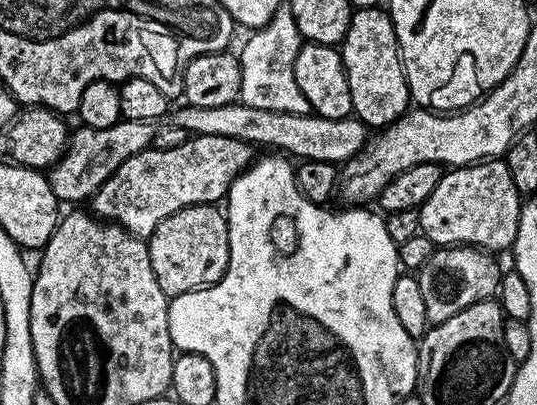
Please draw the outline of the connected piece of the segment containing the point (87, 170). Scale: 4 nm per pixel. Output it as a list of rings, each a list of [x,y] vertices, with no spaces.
[[[123,119],[122,121],[118,123],[109,125],[109,129],[93,129],[92,127],[80,126],[78,128],[79,131],[72,130],[67,140],[67,148],[63,150],[62,157],[60,157],[60,159],[57,160],[54,167],[50,168],[50,171],[49,171],[49,178],[51,180],[51,188],[53,189],[53,193],[64,204],[75,203],[71,205],[79,205],[79,204],[82,204],[82,203],[79,203],[82,201],[82,199],[83,199],[83,202],[90,200],[91,196],[95,194],[96,189],[98,189],[100,185],[103,184],[106,181],[106,179],[109,178],[111,174],[113,174],[113,172],[118,169],[120,165],[122,165],[125,161],[129,161],[129,157],[133,157],[135,154],[138,153],[138,151],[148,150],[148,148],[152,146],[153,140],[155,138],[155,128],[156,128],[155,123],[146,123],[145,121],[133,121],[132,119]]]

